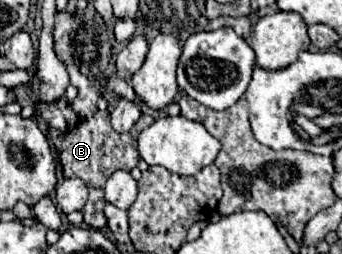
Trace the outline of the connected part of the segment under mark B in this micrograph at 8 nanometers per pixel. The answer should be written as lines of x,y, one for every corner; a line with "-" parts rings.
97,110
89,120
79,120
73,128
67,128
65,132
61,132
57,128
49,128
49,138
55,144
59,162
63,166
63,174
65,176
77,176
77,178
85,180
85,184
89,188
87,204
81,210
85,222
91,228
103,228
107,224
105,216
103,216
103,208
107,204
107,200
103,196
103,188
105,188
107,178
115,170
121,170
121,168
131,170
131,168
135,168
137,162
139,162
139,158
135,158
135,160
127,158
127,150
129,148
125,148
125,144
121,140
121,134
117,134
113,130
111,120
109,120
109,112
99,112

